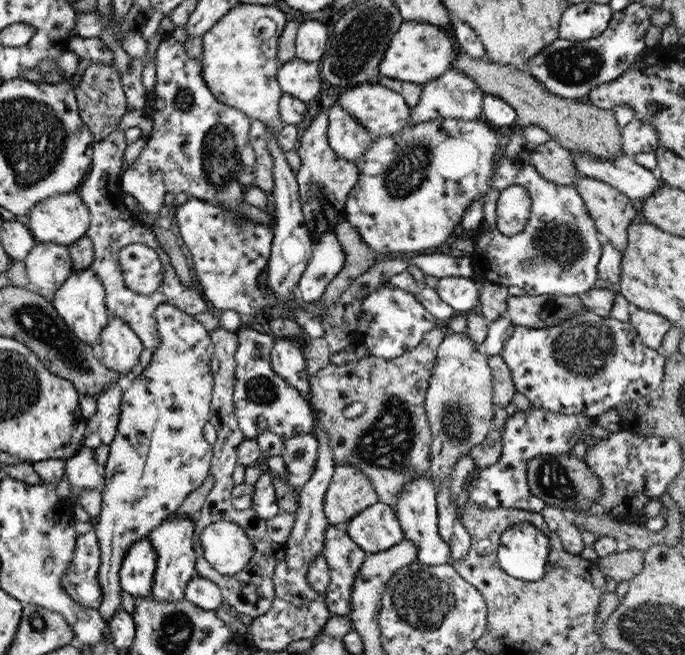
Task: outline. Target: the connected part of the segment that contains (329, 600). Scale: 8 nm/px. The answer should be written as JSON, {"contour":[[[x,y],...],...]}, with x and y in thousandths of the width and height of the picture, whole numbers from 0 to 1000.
{"contour":[[[482,800],[476,808],[470,847],[482,867],[474,922],[483,939],[511,940],[514,893],[537,846],[514,826],[502,805]]]}

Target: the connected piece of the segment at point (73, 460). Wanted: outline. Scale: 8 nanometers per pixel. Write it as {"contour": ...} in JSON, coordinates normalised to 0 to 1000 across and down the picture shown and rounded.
{"contour":[[[120,679],[95,704],[95,724],[104,742],[117,747],[152,745],[153,730],[140,718],[139,685]]]}

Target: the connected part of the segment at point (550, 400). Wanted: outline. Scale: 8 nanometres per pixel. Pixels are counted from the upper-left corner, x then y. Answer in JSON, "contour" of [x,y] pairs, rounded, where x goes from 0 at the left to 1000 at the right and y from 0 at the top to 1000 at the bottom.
{"contour":[[[855,470],[813,498],[794,502],[771,502],[752,496],[749,510],[731,539],[743,560],[755,594],[780,621],[815,632],[853,632],[858,638],[879,635],[888,626],[920,612],[936,612],[968,583],[971,545],[964,534],[942,528],[918,492],[905,492],[879,482],[864,470]]]}

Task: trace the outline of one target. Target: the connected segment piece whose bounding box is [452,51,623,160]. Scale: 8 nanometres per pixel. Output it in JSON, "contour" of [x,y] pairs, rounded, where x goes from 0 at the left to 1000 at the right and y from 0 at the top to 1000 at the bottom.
{"contour":[[[670,78],[663,89],[660,105],[692,121],[708,142],[724,145],[736,151],[736,156],[742,156],[755,174],[750,188],[753,198],[772,191],[794,195],[806,212],[831,231],[848,231],[876,244],[891,244],[891,241],[899,241],[902,235],[909,235],[908,218],[905,218],[907,195],[902,194],[893,166],[877,166],[845,153],[838,154],[812,147],[774,111],[753,107],[750,101],[742,101],[742,98],[701,89],[695,92],[676,78]]]}

